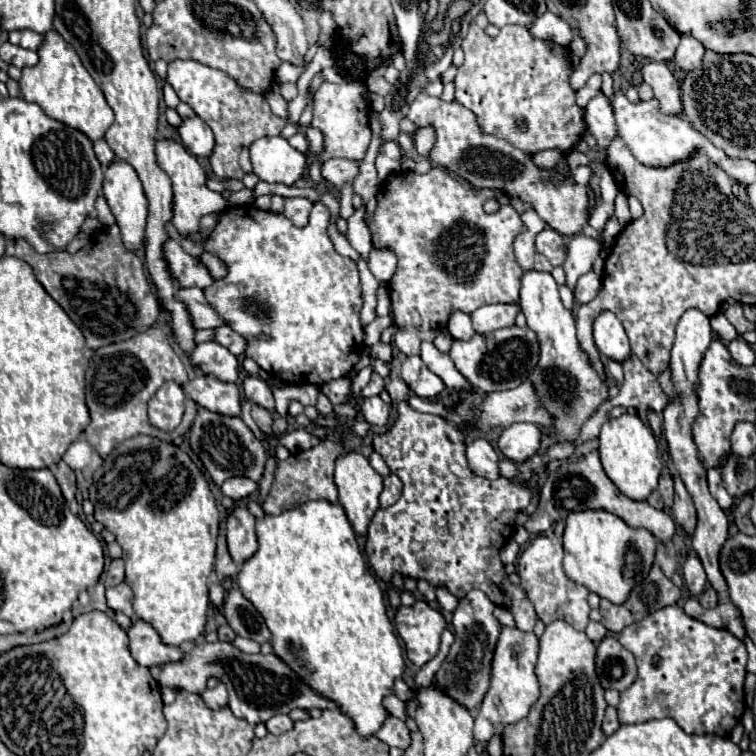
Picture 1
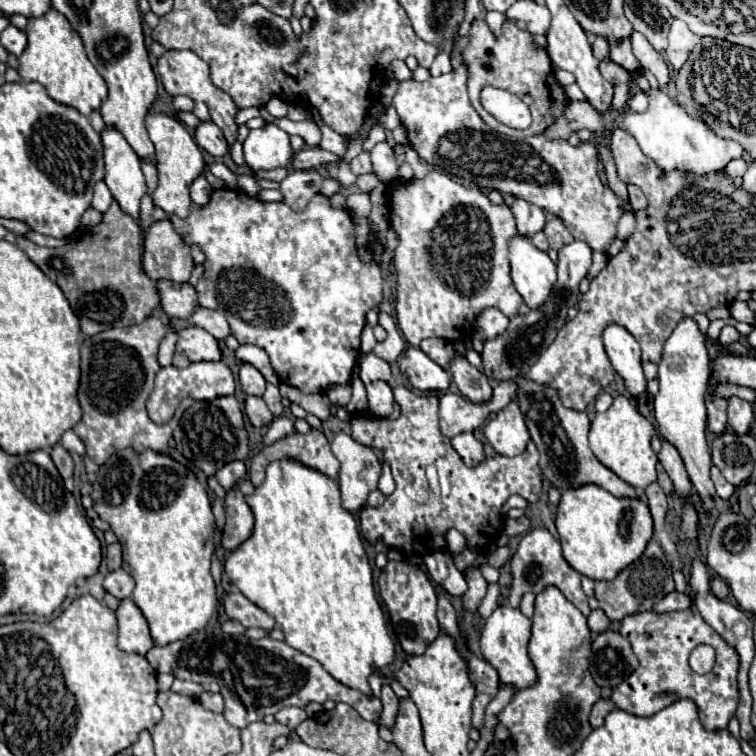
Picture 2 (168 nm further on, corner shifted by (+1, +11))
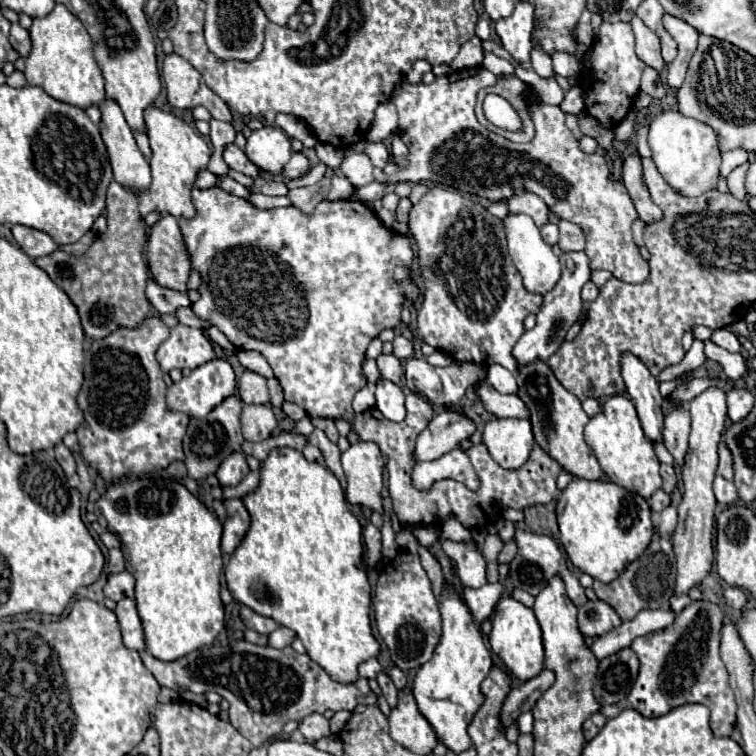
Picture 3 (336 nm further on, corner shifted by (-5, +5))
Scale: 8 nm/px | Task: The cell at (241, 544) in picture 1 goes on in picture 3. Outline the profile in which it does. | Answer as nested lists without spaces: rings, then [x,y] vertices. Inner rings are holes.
[[[225,499],[223,505],[227,509],[227,519],[223,523],[221,549],[223,553],[233,553],[235,547],[239,547],[239,543],[243,541],[243,535],[249,531],[251,517],[241,499]]]

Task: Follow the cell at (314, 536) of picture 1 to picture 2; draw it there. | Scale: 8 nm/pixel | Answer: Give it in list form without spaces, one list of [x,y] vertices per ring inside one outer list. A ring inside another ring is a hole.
[[[283,457],[267,465],[265,481],[245,501],[255,515],[255,527],[251,537],[225,559],[227,577],[249,601],[277,621],[293,649],[317,659],[343,685],[371,695],[367,677],[373,673],[373,667],[393,663],[395,647],[387,633],[381,605],[375,599],[373,573],[357,521],[341,507],[337,481],[291,457]]]

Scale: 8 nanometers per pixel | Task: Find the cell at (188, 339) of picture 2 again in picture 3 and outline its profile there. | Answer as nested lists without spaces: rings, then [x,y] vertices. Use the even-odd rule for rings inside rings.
[[[175,325],[169,339],[157,349],[157,361],[165,373],[185,367],[197,369],[215,357],[211,339],[201,329],[191,329],[187,325]]]

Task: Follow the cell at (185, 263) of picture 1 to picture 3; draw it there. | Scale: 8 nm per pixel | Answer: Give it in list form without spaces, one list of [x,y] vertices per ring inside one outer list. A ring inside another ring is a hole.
[[[163,215],[149,233],[147,261],[153,279],[167,289],[187,293],[187,279],[191,271],[191,257],[183,243],[177,219]]]

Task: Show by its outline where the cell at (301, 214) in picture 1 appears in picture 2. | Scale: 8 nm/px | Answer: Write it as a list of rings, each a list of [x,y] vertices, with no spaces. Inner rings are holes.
[[[289,171],[289,175],[281,181],[279,191],[283,193],[283,201],[295,209],[295,211],[303,211],[309,203],[309,199],[321,191],[321,183],[323,177],[315,171]]]

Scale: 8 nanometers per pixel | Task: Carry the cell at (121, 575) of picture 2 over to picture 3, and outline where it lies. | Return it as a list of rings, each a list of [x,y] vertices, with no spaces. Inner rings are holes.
[[[129,571],[117,573],[117,575],[109,575],[109,581],[105,585],[105,597],[113,599],[113,601],[121,601],[125,597],[133,597],[135,591],[135,579]]]

